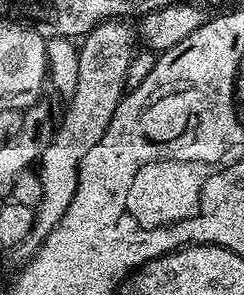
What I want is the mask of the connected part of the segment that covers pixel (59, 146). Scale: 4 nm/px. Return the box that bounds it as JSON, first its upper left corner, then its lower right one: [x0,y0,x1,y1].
[19,19,135,258]

